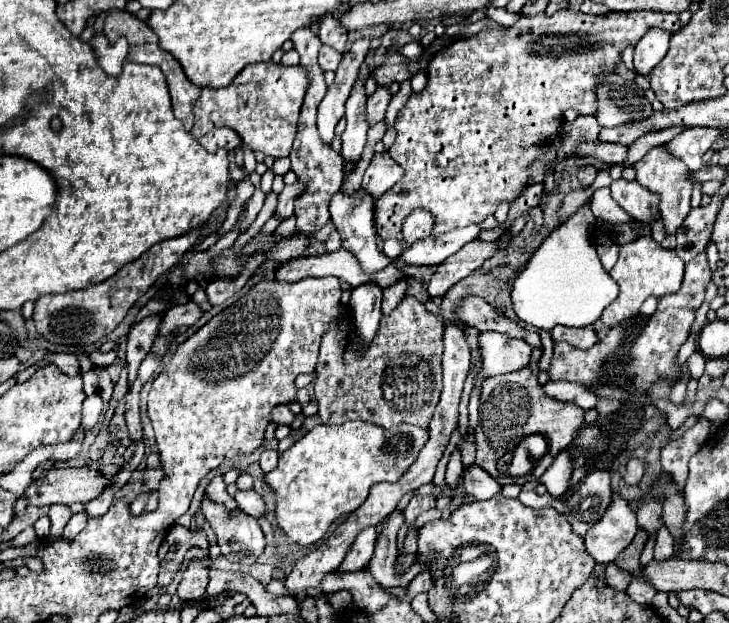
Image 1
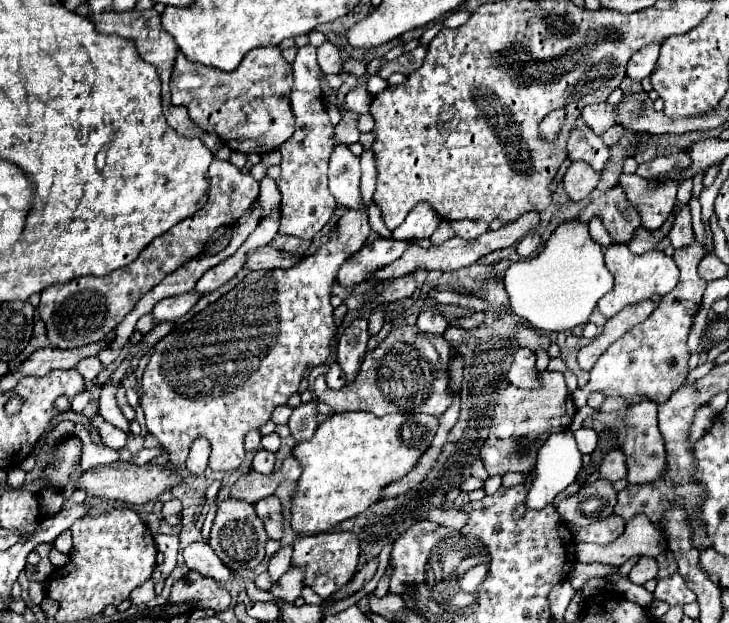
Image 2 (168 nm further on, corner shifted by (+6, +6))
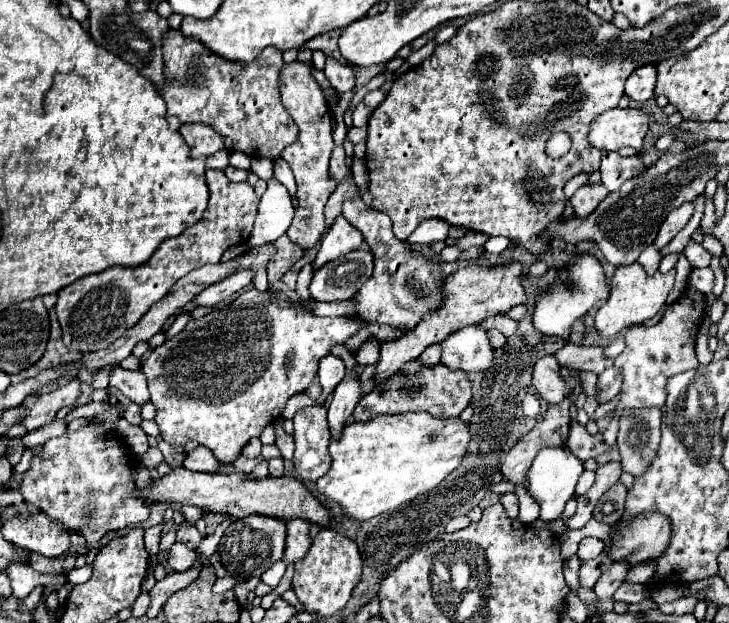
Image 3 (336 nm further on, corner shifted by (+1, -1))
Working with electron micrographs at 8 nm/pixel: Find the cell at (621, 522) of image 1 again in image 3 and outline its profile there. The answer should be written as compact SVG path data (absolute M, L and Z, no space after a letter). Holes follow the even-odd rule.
M583 538L583 540L579 542L579 552L577 552L577 556L579 556L581 560L591 560L591 558L599 556L603 548L605 548L603 540L599 540L599 538Z

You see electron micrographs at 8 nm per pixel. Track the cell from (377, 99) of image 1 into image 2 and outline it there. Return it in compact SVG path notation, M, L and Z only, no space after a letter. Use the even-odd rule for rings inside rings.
M346 111L342 115L342 121L334 127L334 143L336 145L352 145L358 141L360 131L356 127L356 121L358 121L358 115L352 111Z

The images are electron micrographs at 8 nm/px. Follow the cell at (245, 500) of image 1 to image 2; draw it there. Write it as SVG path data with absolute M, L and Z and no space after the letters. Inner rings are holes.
M272 495L272 497L260 499L254 507L256 507L258 517L266 525L270 539L280 541L282 535L284 535L284 511L282 511L282 505L280 505L280 499Z

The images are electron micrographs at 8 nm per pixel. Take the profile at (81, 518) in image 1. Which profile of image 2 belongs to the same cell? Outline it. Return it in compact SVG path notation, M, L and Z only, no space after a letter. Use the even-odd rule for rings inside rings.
M64 531L60 537L56 537L54 547L56 547L60 553L70 553L70 549L72 549L72 533L70 533L70 531Z

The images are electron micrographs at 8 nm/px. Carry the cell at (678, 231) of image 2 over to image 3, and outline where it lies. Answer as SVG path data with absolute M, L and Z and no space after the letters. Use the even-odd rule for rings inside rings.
M689 240L689 244L685 246L683 254L687 256L689 264L695 266L695 268L705 268L705 266L709 266L711 254L709 254L701 244L697 244L697 242L693 242L693 240Z

